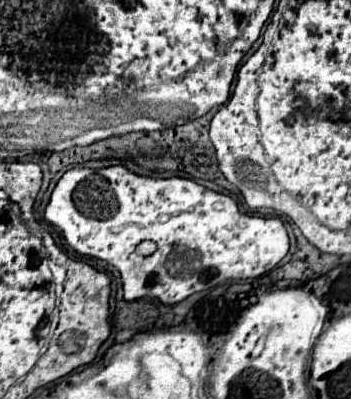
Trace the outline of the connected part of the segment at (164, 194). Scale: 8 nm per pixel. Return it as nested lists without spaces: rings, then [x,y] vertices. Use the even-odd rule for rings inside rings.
[[[110,165],[102,169],[68,169],[50,195],[50,201],[44,209],[44,219],[50,225],[60,227],[66,243],[80,255],[96,257],[118,267],[126,301],[134,301],[140,297],[156,297],[164,305],[174,305],[198,291],[212,289],[218,283],[230,279],[256,279],[268,273],[290,249],[288,233],[278,217],[240,213],[232,197],[210,191],[192,179],[176,175],[166,179],[154,179],[138,175],[124,165]],[[144,239],[152,239],[158,245],[158,249],[148,257],[134,253],[136,245]]]

